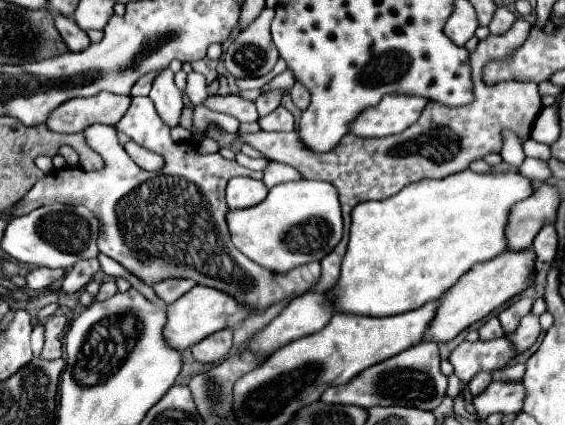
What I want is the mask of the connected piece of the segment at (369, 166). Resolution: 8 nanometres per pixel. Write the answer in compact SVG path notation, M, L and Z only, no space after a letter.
M517 18L515 24L505 32L505 34L499 34L499 36L487 36L485 40L481 40L477 44L477 48L469 54L469 62L471 62L471 78L475 82L475 100L471 104L465 104L465 106L443 106L443 104L437 104L437 102L429 102L427 108L423 110L423 116L419 116L419 120L407 128L407 132L401 132L399 136L385 136L385 138L363 138L363 136L355 136L355 134L347 134L339 146L331 152L325 152L325 154L315 154L311 150L307 150L301 142L299 142L299 136L297 132L255 132L255 134L239 134L241 142L243 144L249 144L253 146L255 150L259 150L263 156L267 156L269 160L275 160L275 162L283 162L283 164L289 164L293 168L297 168L303 178L307 180L323 180L323 182L329 182L333 184L337 190L339 190L339 200L341 200L341 208L343 208L343 222L345 222L345 234L343 234L343 240L339 242L339 246L327 254L323 260L321 260L321 278L315 286L311 286L309 290L311 292L325 292L329 290L331 286L335 286L335 282L339 280L339 268L341 268L341 260L345 256L345 250L347 250L347 242L349 242L349 224L351 224L351 210L359 204L359 202L367 202L367 200L383 200L383 198L389 198L393 194L397 194L401 188L405 188L407 184L411 182L417 182L417 180L423 180L423 178L445 178L449 174L455 174L455 172L461 172L465 168L469 168L469 164L477 158L483 158L491 152L499 152L501 150L501 130L503 128L509 128L513 132L517 132L523 140L529 138L529 132L531 132L531 126L537 118L537 114L541 112L541 96L537 92L537 84L533 82L503 82L503 84L497 84L497 86L487 86L483 84L481 80L481 70L485 66L487 60L497 60L497 58L505 58L509 56L515 48L519 48L525 40L527 40L527 34L531 30L531 24L527 20L521 20Z

